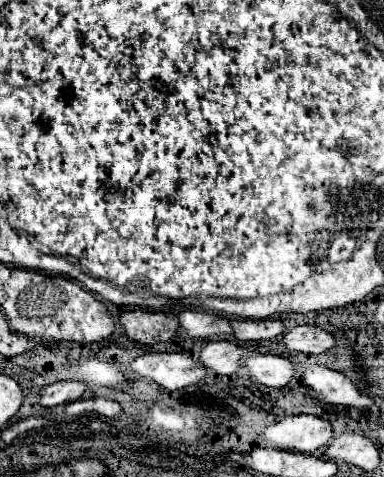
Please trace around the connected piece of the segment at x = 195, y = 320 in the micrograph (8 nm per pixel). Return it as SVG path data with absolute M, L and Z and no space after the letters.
M184 311L178 315L182 329L196 339L206 339L214 335L232 335L230 319L210 313L210 311Z

